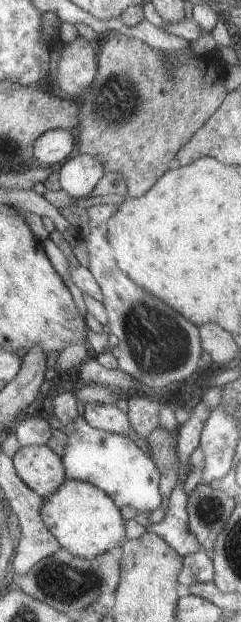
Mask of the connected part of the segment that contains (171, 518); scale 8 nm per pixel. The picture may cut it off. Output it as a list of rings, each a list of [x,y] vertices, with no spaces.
[[[177,484],[167,500],[169,500],[169,504],[165,512],[165,518],[158,524],[152,523],[146,528],[146,531],[153,532],[163,538],[163,541],[167,542],[169,547],[181,557],[197,553],[201,549],[195,536],[189,530],[186,510],[188,495],[183,490],[183,484]]]

